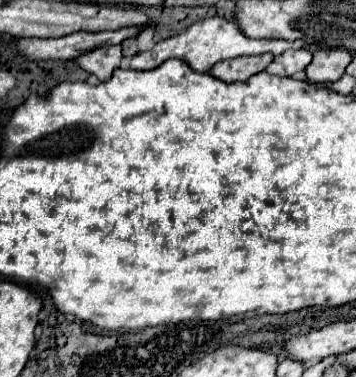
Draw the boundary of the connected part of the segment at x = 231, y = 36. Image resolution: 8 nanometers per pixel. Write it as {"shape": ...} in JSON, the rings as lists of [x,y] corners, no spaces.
{"shape":[[[213,16],[213,18],[205,18],[205,20],[195,22],[187,30],[183,30],[179,36],[171,36],[171,38],[157,42],[155,48],[149,52],[135,54],[131,58],[131,68],[133,70],[153,70],[169,58],[179,58],[179,60],[191,62],[197,72],[209,72],[217,62],[223,62],[229,58],[247,56],[247,54],[265,54],[265,52],[279,56],[289,48],[297,50],[297,48],[305,48],[305,46],[307,46],[307,42],[303,42],[303,40],[275,40],[275,38],[273,40],[267,40],[267,38],[265,40],[251,40],[251,38],[239,34],[239,30],[235,30],[233,22]]]}

